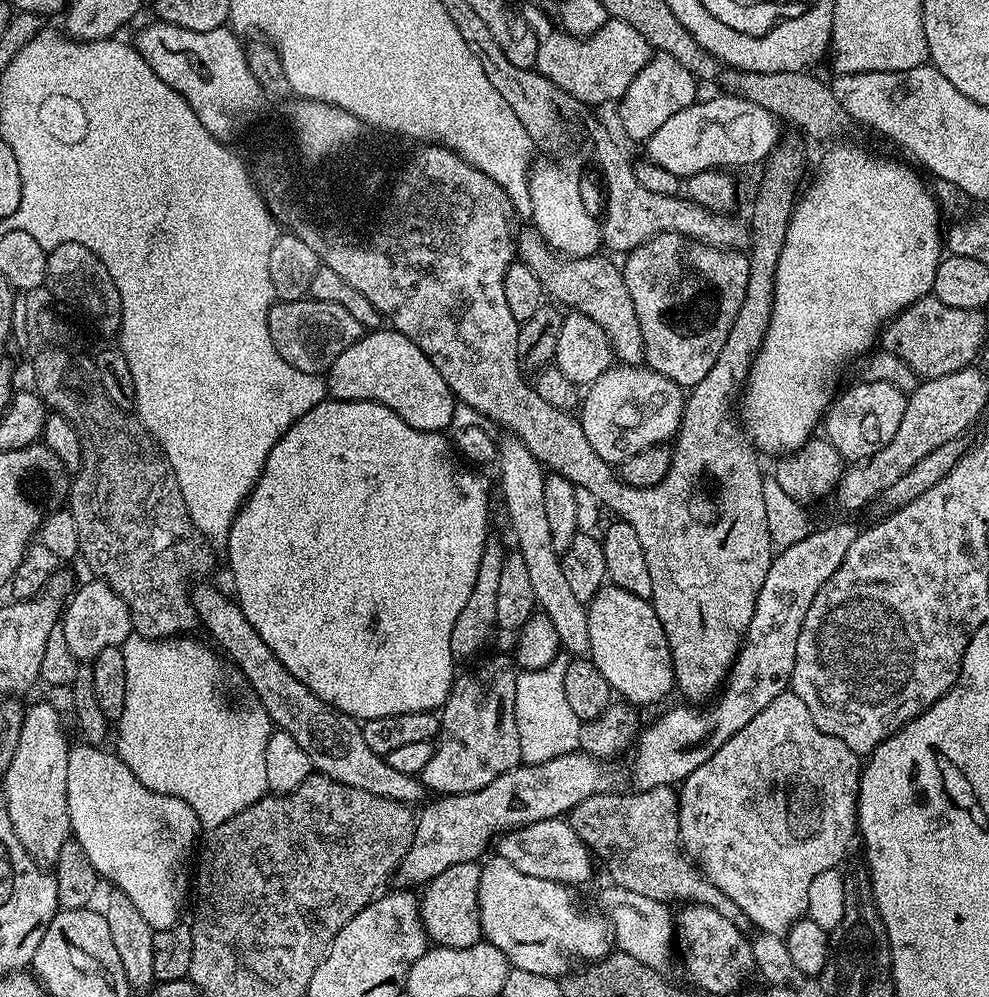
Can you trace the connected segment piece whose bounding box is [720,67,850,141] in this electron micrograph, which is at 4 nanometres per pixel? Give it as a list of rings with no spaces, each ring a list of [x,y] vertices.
[[[725,67],[724,73],[720,76],[720,84],[725,93],[741,96],[742,99],[748,99],[752,103],[757,103],[762,106],[775,118],[783,120],[793,120],[799,131],[803,133],[809,141],[812,140],[828,140],[831,141],[836,131],[843,126],[844,123],[849,123],[850,117],[845,111],[843,105],[840,104],[839,98],[832,92],[831,87],[827,83],[823,84],[816,76],[811,76],[811,71],[803,72],[742,72],[739,68]]]

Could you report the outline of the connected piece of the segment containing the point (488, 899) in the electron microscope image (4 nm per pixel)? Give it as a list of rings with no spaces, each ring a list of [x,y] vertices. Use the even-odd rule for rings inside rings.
[[[499,854],[487,860],[480,864],[476,887],[480,930],[487,943],[506,954],[511,967],[560,978],[585,962],[608,955],[614,941],[607,919],[600,914],[587,916],[576,905],[575,891],[569,885],[530,878]]]

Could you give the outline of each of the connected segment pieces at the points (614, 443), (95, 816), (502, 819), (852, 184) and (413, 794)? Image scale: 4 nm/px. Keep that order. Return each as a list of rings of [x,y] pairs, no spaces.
[[[620,362],[605,370],[594,383],[587,385],[582,396],[582,403],[578,408],[578,419],[590,446],[594,446],[598,458],[602,458],[608,464],[618,466],[623,460],[642,450],[671,441],[680,430],[685,399],[685,389],[678,387],[670,378],[652,371],[647,366],[636,367]]]
[[[83,742],[73,743],[68,749],[66,766],[66,802],[68,803],[68,827],[81,850],[90,858],[97,877],[109,880],[112,888],[122,890],[134,906],[146,918],[154,930],[173,928],[181,919],[180,907],[184,895],[190,892],[190,864],[192,847],[196,844],[196,832],[201,831],[200,819],[173,796],[152,792],[120,761],[115,751],[103,752],[103,747]]]
[[[577,750],[541,764],[521,762],[516,767],[506,770],[506,774],[498,774],[498,778],[490,782],[490,786],[482,786],[482,790],[477,792],[429,799],[419,809],[416,816],[414,842],[400,862],[398,878],[400,876],[401,882],[404,883],[401,885],[423,886],[438,874],[442,874],[442,870],[450,870],[450,866],[458,866],[458,862],[479,861],[485,855],[483,852],[490,848],[493,841],[503,836],[505,832],[512,831],[513,828],[521,828],[539,820],[567,817],[572,808],[578,806],[584,799],[590,798],[591,795],[598,795],[599,792],[609,791],[615,785],[612,783],[615,782],[616,776],[608,764],[611,763],[605,762],[601,757]]]
[[[833,143],[828,153],[820,160],[821,172],[817,174],[816,181],[809,186],[808,190],[797,199],[796,208],[792,212],[792,217],[790,218],[790,226],[786,230],[786,238],[784,239],[784,245],[782,246],[782,252],[778,254],[778,266],[776,267],[776,273],[774,274],[774,290],[773,290],[773,306],[772,313],[769,318],[768,332],[764,335],[764,340],[761,342],[760,349],[756,351],[756,356],[752,359],[752,367],[748,369],[748,379],[742,388],[742,396],[744,392],[744,420],[742,416],[742,427],[748,437],[752,442],[753,448],[756,449],[757,453],[764,454],[764,452],[769,452],[772,458],[780,458],[789,452],[797,452],[807,440],[813,439],[814,433],[812,432],[821,427],[822,421],[828,412],[830,405],[833,403],[834,397],[837,395],[838,388],[836,390],[836,383],[840,380],[840,371],[847,366],[851,360],[859,361],[861,358],[869,355],[877,347],[878,337],[885,324],[890,320],[896,319],[899,312],[903,312],[905,308],[911,306],[914,302],[918,302],[923,296],[929,295],[932,292],[932,287],[934,286],[934,274],[938,270],[942,259],[942,228],[940,232],[940,220],[942,221],[942,213],[939,204],[936,202],[936,197],[934,195],[933,189],[928,188],[924,185],[924,180],[915,172],[912,168],[907,168],[904,164],[899,164],[896,160],[883,160],[880,156],[871,156],[868,152],[863,152],[860,148],[855,148],[852,144],[836,144]]]
[[[208,582],[197,583],[190,592],[199,623],[202,628],[204,624],[205,630],[212,635],[211,643],[236,663],[237,670],[244,675],[253,694],[260,699],[257,700],[259,707],[263,708],[273,725],[279,731],[290,734],[290,738],[294,738],[294,742],[306,750],[313,769],[321,776],[354,786],[357,792],[378,794],[378,798],[390,798],[409,806],[423,805],[426,789],[419,776],[398,774],[398,770],[394,770],[385,757],[374,754],[374,750],[366,746],[366,738],[362,738],[362,727],[357,717],[337,712],[306,686],[302,686],[302,682],[298,682],[298,678],[294,678],[294,674],[290,674],[290,670],[278,662],[274,650],[270,650],[270,646],[258,638],[258,630],[246,622],[246,614],[242,614],[239,603],[231,599],[228,601],[218,589],[204,583]]]

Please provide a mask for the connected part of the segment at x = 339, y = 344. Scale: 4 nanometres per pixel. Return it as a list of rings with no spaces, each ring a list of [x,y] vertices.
[[[311,298],[282,300],[273,304],[268,329],[274,350],[278,350],[278,354],[282,354],[282,358],[290,362],[290,366],[306,374],[327,373],[334,358],[338,358],[342,350],[354,346],[354,342],[358,342],[366,331],[348,311],[342,310],[342,306]]]

